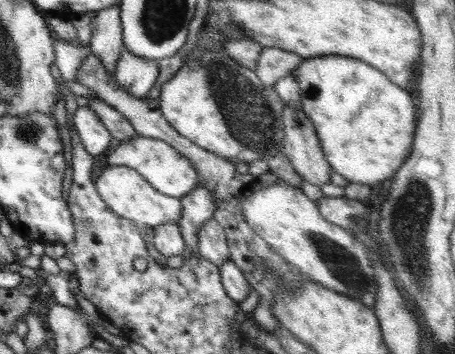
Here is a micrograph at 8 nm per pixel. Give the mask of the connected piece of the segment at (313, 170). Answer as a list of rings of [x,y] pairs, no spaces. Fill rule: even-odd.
[[[292,104],[282,108],[284,145],[282,153],[303,180],[321,187],[329,183],[332,169],[326,162],[313,121]]]

